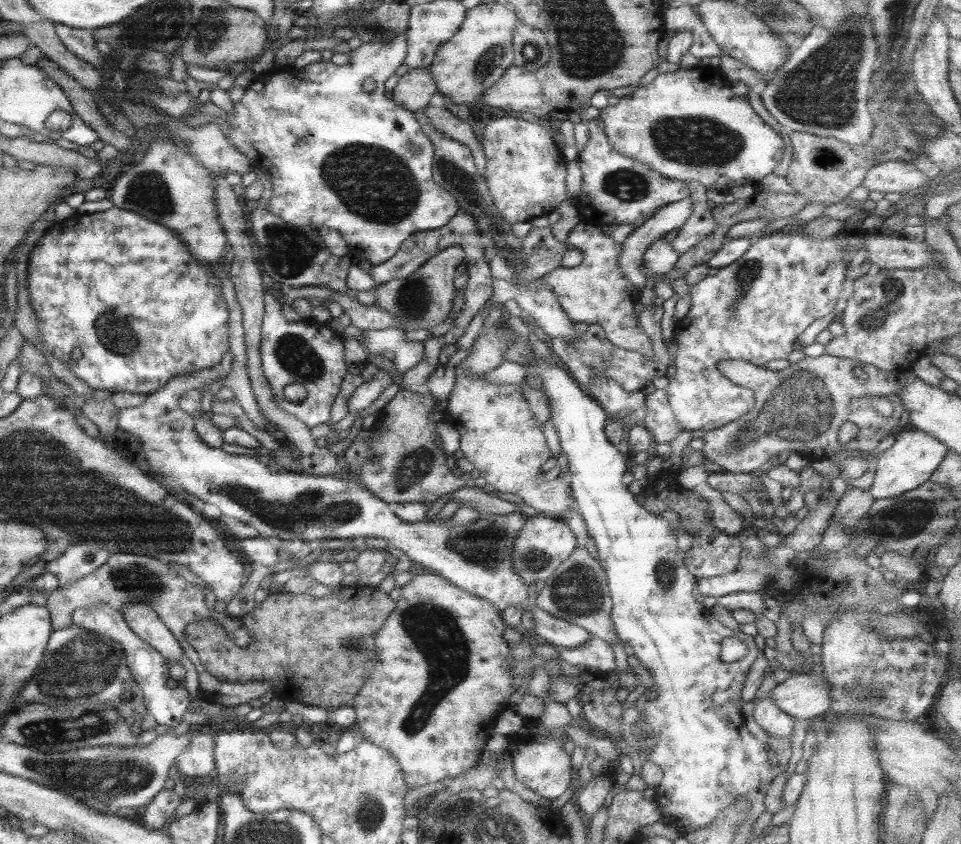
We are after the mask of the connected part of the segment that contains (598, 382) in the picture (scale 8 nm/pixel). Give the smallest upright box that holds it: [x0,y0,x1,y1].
[584,375,646,417]

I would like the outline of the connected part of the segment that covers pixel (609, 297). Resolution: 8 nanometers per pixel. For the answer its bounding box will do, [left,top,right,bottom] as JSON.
[540,220,651,348]

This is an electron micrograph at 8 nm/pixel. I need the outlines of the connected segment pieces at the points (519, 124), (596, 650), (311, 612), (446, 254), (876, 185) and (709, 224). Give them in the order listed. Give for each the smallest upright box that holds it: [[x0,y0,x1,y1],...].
[[480,114,576,224],[558,636,614,675],[183,582,395,711],[373,246,464,330],[861,161,929,194],[670,181,716,256]]

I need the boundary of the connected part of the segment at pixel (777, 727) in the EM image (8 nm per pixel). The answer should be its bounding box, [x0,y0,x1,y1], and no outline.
[753,695,795,739]

